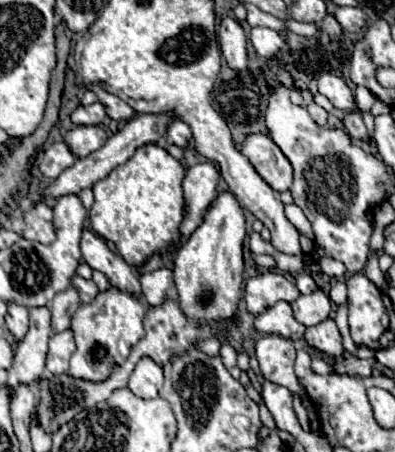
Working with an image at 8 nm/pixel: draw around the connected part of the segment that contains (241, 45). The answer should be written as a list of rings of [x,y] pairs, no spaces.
[[[225,18],[219,24],[219,42],[221,42],[221,52],[229,64],[231,70],[243,72],[247,70],[247,38],[243,28],[239,26],[237,20]]]

